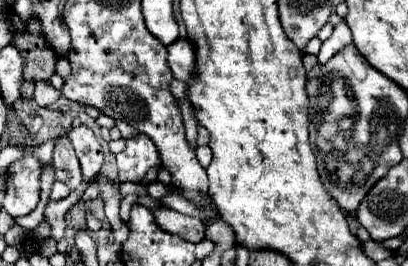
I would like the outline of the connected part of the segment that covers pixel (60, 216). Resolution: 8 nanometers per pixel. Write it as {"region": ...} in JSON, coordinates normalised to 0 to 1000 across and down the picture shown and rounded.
{"region":[[[216,684],[196,692],[196,699],[191,699],[181,722],[172,722],[162,744],[152,744],[152,752],[127,752],[127,759],[113,774],[108,827],[113,827],[113,835],[123,842],[123,857],[127,857],[123,895],[132,895],[132,902],[152,902],[152,895],[157,895],[157,872],[162,872],[157,812],[162,812],[162,797],[196,752],[196,737],[206,729],[211,699],[216,699]]]}

